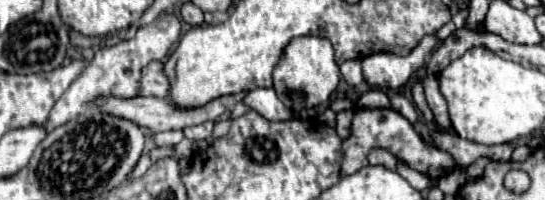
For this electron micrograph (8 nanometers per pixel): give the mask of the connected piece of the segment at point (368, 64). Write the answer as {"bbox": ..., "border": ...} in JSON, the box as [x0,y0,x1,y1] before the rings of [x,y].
{"bbox":[363,34,439,90],"border":[[[429,34],[409,56],[397,56],[389,52],[371,54],[363,58],[363,78],[373,88],[395,90],[403,86],[411,78],[411,74],[417,72],[419,66],[423,66],[425,56],[437,44],[439,40],[435,40],[435,34]]]}

